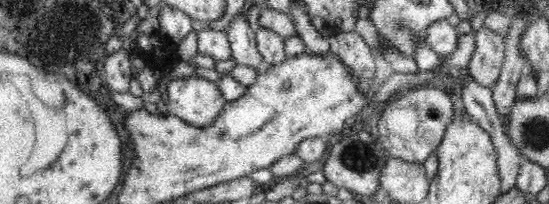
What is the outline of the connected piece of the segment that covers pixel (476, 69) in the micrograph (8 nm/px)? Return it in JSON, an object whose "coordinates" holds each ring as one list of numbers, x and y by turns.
{"coordinates":[[481,28,474,34,475,50,467,66,469,75,484,88,496,84,504,62,506,50,504,36]]}

